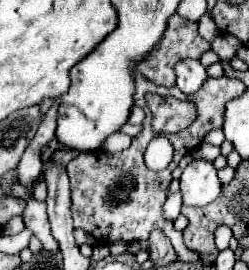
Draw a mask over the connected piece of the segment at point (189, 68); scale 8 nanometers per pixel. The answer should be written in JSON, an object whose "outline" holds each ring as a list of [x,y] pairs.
{"outline":[[[181,59],[175,65],[175,73],[177,73],[177,87],[187,95],[195,93],[207,79],[205,67],[197,59]]]}

